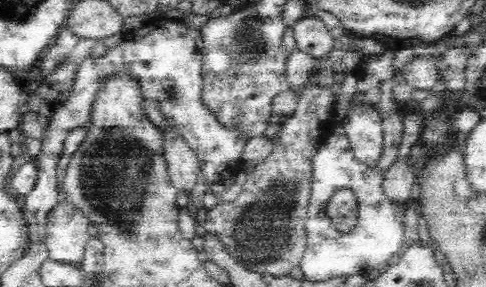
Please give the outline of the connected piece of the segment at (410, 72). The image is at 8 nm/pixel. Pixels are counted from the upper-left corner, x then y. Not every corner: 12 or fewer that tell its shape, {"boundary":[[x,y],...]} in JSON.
{"boundary":[[415,57],[399,72],[415,90],[440,81],[439,63]]}

